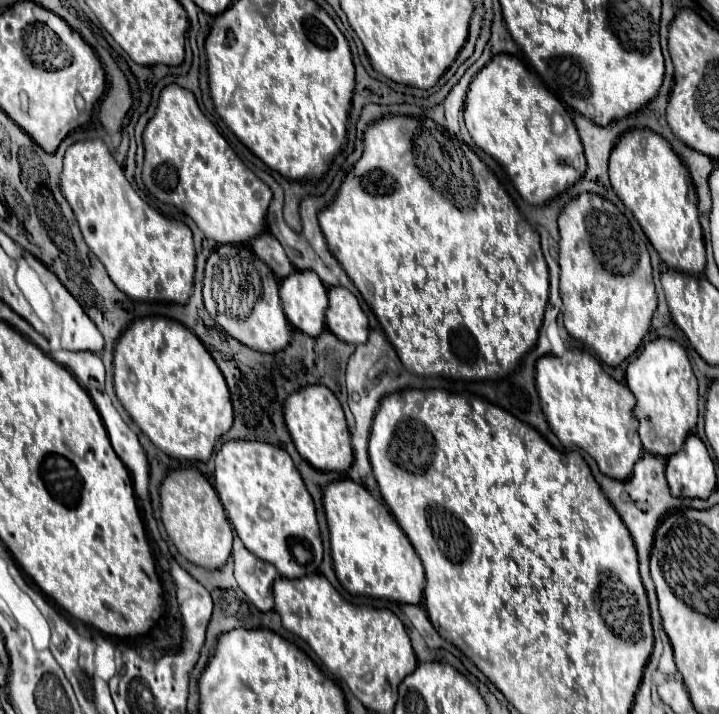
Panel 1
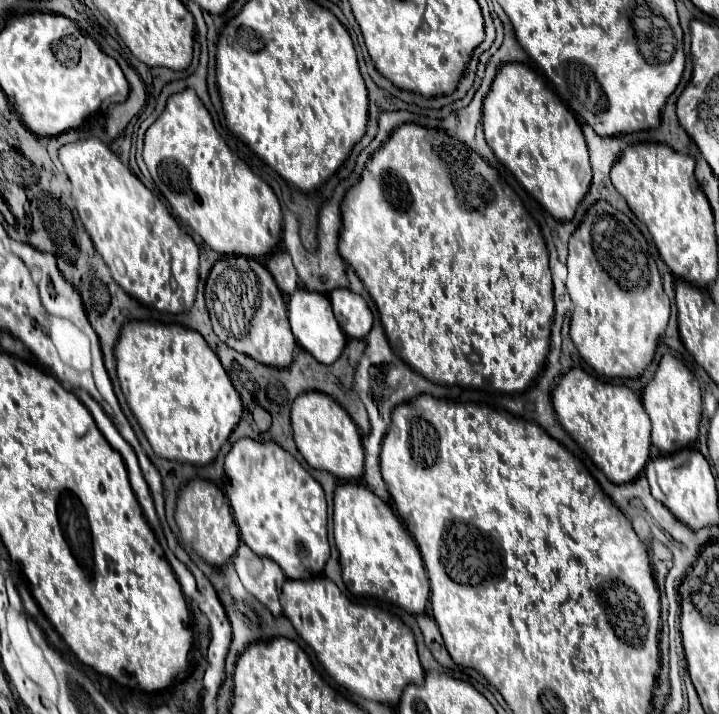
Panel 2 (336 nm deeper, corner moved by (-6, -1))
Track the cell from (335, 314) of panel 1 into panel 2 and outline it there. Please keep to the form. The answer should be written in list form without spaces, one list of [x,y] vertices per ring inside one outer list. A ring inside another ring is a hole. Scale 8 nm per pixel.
[[[334,289],[330,303],[338,325],[350,339],[364,339],[372,329],[372,311],[366,301],[350,289]]]

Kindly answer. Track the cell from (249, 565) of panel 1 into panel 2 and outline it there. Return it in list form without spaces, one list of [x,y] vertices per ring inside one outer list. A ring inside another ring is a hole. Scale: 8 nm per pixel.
[[[240,543],[232,561],[246,591],[252,593],[262,605],[272,611],[272,615],[278,617],[282,613],[280,591],[286,581],[282,569],[272,559],[252,553],[252,549],[248,549],[244,543]]]

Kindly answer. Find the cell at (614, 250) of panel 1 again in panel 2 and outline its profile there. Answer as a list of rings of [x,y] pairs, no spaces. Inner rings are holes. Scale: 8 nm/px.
[[[606,201],[594,203],[580,227],[574,231],[568,243],[568,279],[566,287],[572,299],[572,323],[570,335],[580,351],[582,359],[604,377],[640,377],[650,365],[658,339],[666,331],[670,317],[670,301],[662,289],[662,279],[648,251],[648,243],[638,231],[638,227],[618,209]]]

